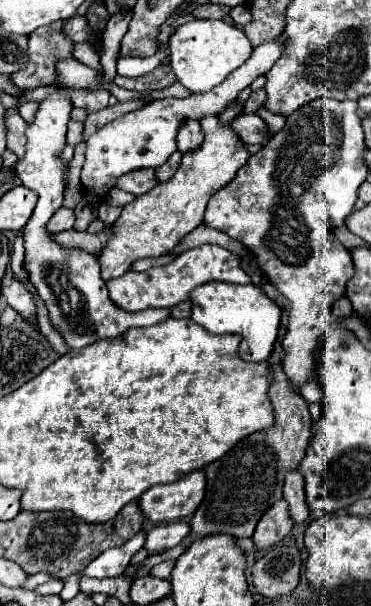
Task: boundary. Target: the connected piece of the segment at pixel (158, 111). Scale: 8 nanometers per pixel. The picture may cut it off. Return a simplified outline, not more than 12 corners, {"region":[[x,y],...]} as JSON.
{"region":[[282,38],[220,86],[152,100],[86,142],[82,184],[104,200],[120,174],[162,166],[180,118],[220,114],[266,74]]}

